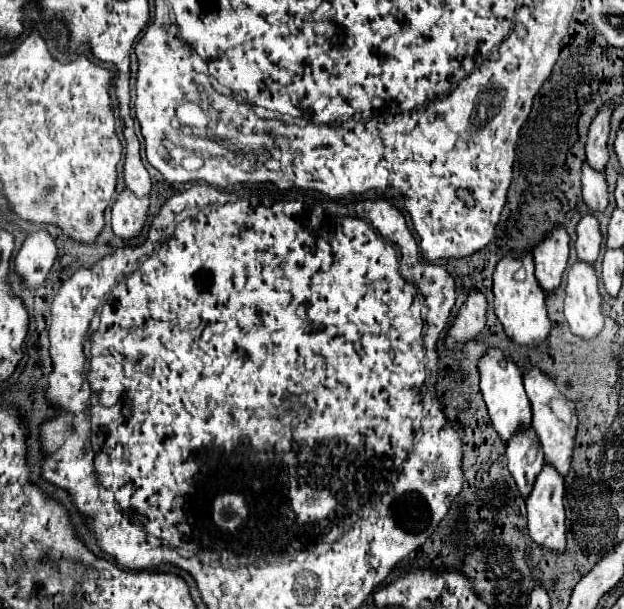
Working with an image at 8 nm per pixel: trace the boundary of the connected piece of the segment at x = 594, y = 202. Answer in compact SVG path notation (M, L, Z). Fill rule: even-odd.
M588 162L582 164L582 196L592 212L602 212L608 206L608 190L606 190L604 172L594 170Z

